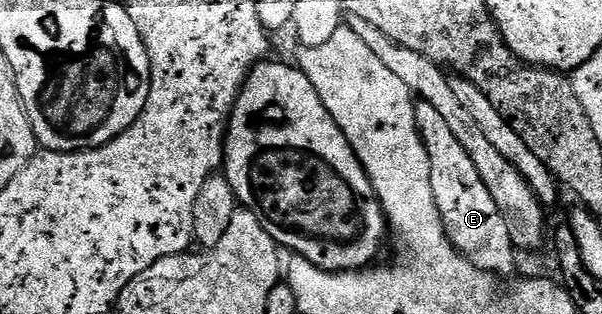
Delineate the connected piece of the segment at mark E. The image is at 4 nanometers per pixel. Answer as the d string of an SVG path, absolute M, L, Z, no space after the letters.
M418 100L414 113L418 133L430 157L434 204L438 207L442 227L450 243L462 256L485 273L502 275L501 273L511 272L513 264L517 261L516 255L518 256L511 239L511 231L507 231L507 223L499 207L495 207L495 199L491 199L487 183L479 179L479 171L475 171L471 155L467 155L463 143L455 139L451 127L443 120L443 115L439 115L439 111L431 107L431 103Z

